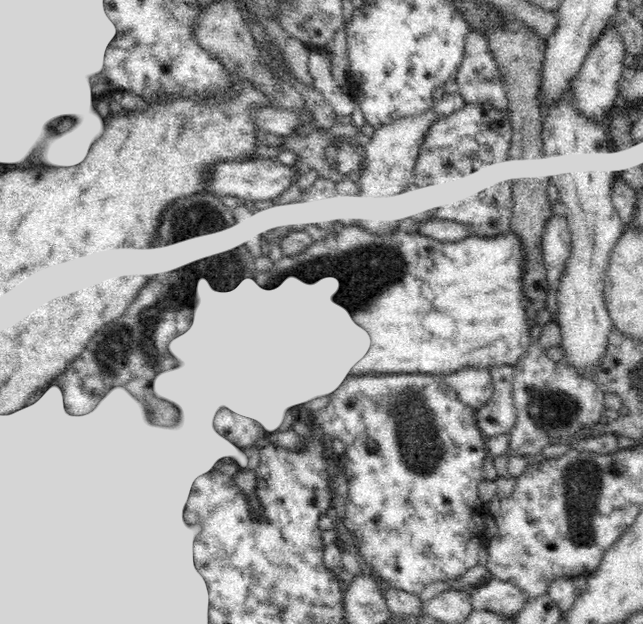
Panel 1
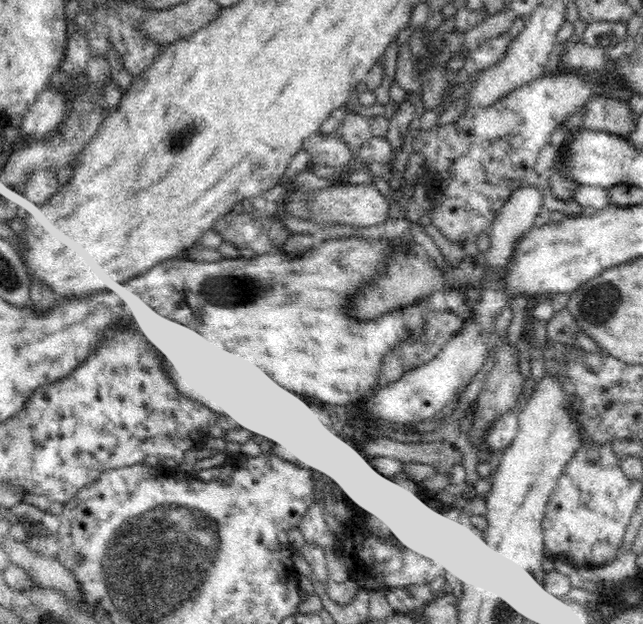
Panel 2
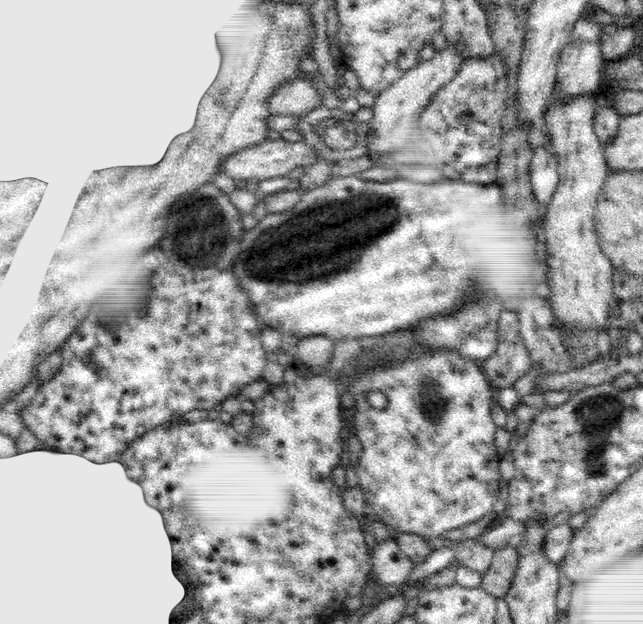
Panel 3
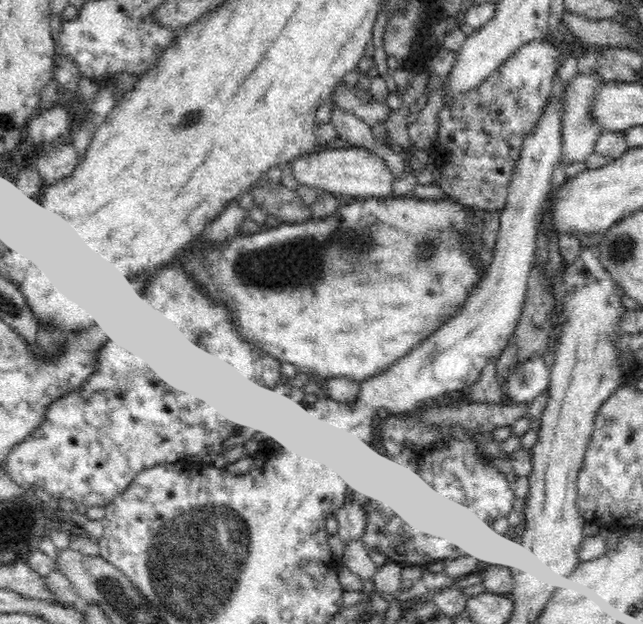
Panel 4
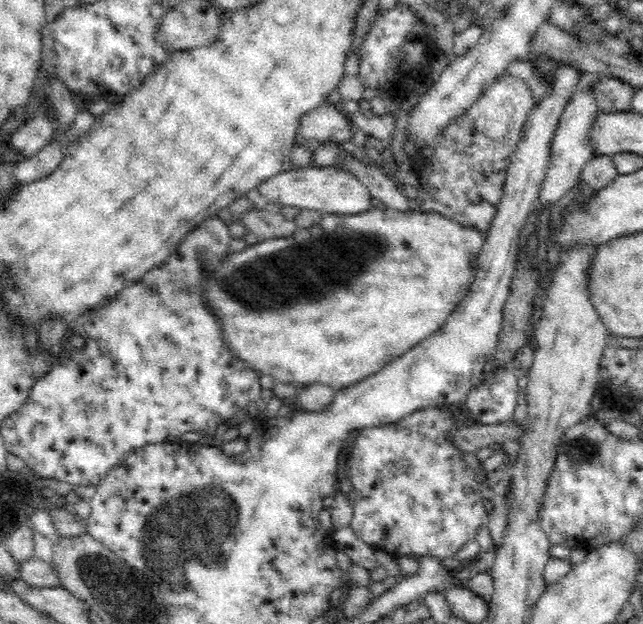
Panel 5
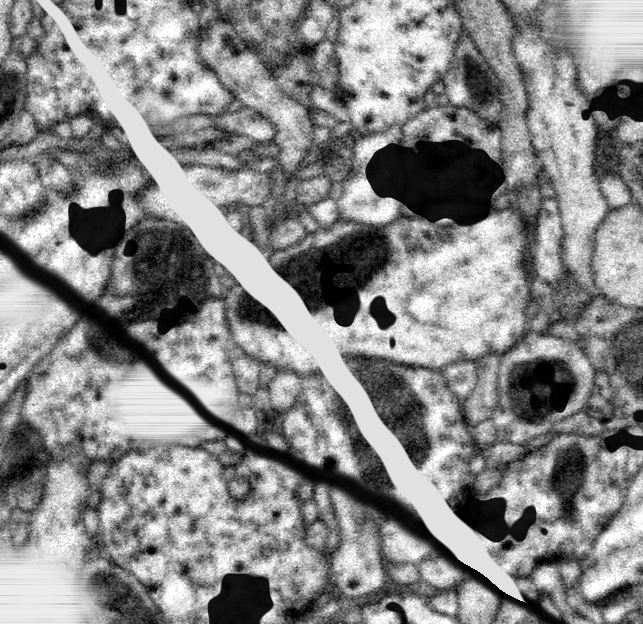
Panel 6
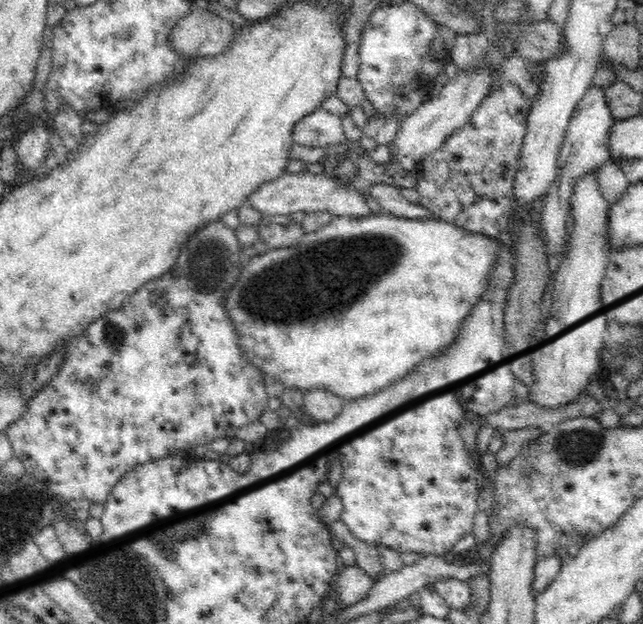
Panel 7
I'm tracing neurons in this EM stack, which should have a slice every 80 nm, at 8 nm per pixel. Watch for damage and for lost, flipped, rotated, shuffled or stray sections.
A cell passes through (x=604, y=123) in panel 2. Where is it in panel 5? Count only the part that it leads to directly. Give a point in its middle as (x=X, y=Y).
(x=614, y=95)

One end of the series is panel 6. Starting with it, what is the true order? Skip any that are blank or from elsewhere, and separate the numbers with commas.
6, 1, 3, 7, 5, 4, 2

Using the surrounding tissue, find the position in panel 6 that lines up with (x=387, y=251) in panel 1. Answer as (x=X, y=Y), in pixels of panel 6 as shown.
(x=376, y=230)

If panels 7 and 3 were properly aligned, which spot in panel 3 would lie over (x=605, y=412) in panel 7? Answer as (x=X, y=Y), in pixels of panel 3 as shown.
(x=626, y=372)

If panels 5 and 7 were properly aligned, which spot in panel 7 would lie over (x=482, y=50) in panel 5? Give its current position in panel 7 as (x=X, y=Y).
(x=484, y=55)

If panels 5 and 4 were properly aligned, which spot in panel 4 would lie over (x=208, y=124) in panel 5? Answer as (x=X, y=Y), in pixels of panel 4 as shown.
(x=234, y=99)

